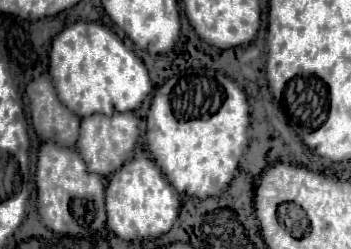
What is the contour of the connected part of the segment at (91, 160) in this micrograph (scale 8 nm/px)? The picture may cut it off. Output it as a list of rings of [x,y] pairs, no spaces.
[[[94,113],[94,115],[82,119],[76,149],[82,155],[82,159],[86,161],[90,173],[108,177],[110,173],[114,173],[128,161],[136,141],[138,141],[138,121],[134,117],[134,113],[116,113],[114,117],[102,117],[100,113]]]

